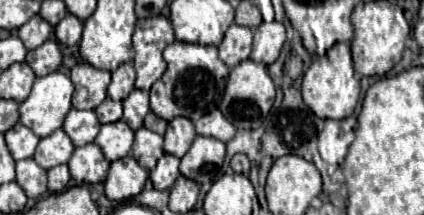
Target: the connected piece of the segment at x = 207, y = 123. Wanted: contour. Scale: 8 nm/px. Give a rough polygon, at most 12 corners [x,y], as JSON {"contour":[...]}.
{"contour":[[216,109],[196,121],[198,135],[226,143],[234,125]]}

